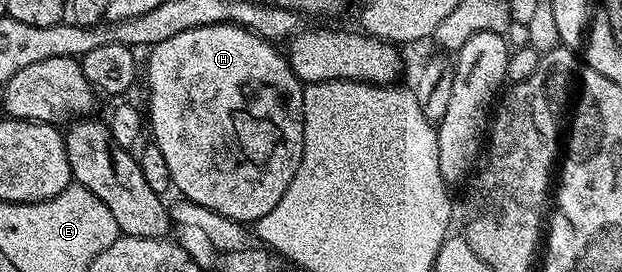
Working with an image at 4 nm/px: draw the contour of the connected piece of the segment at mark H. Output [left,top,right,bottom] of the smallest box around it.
[144,23,304,225]

